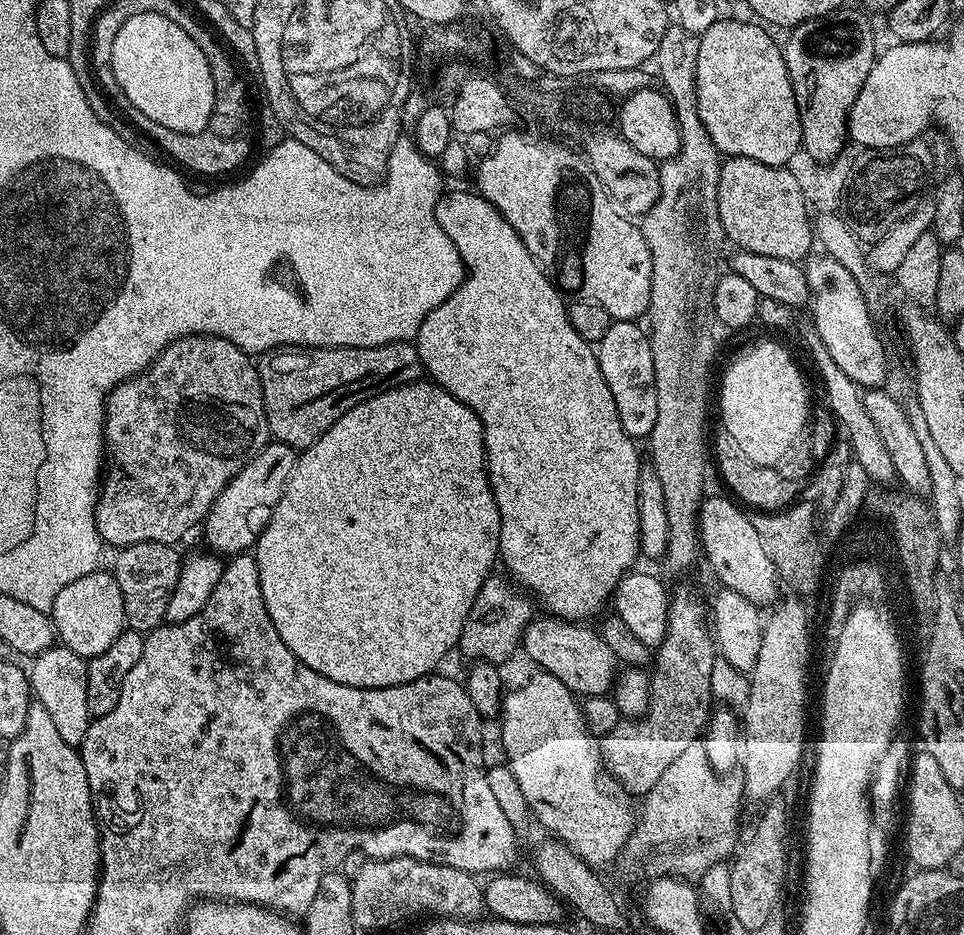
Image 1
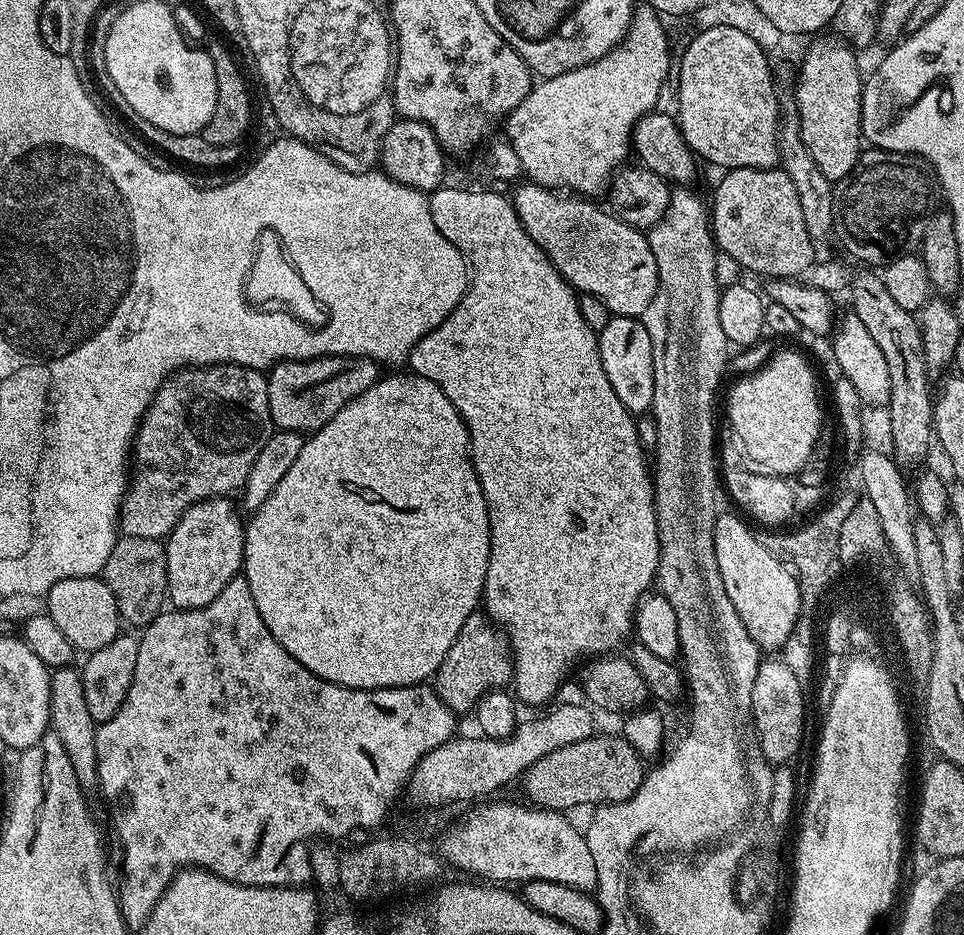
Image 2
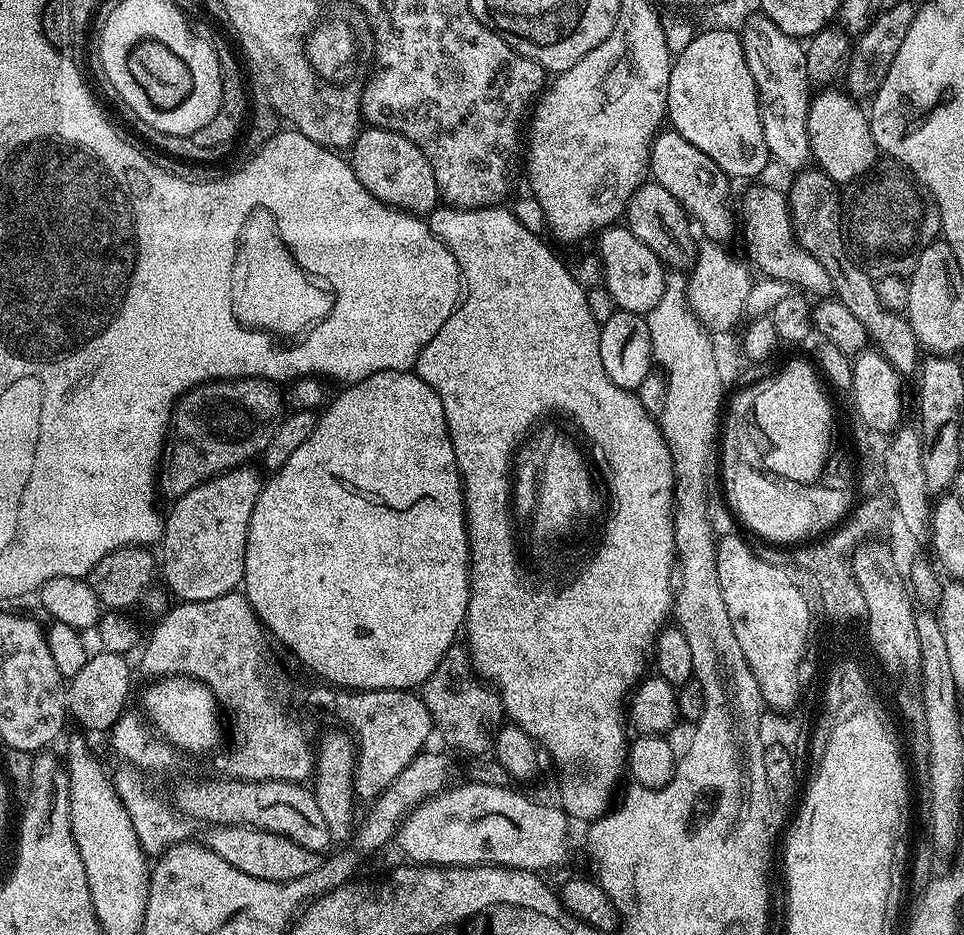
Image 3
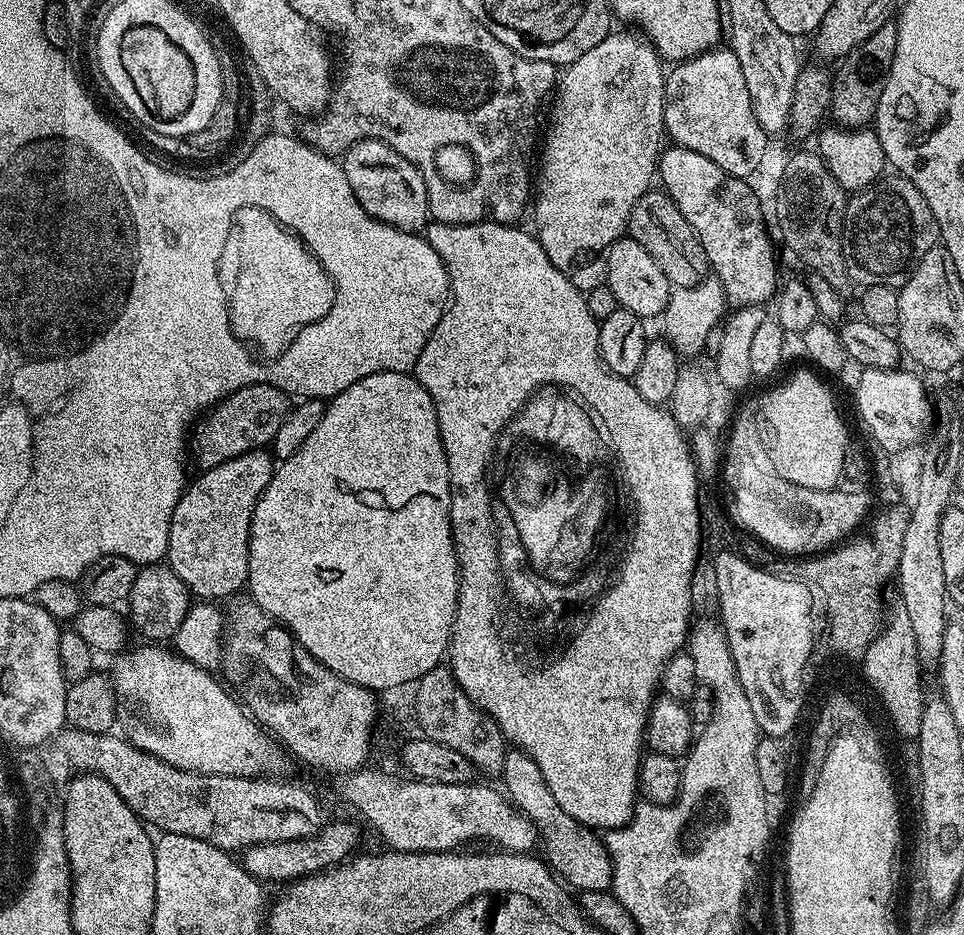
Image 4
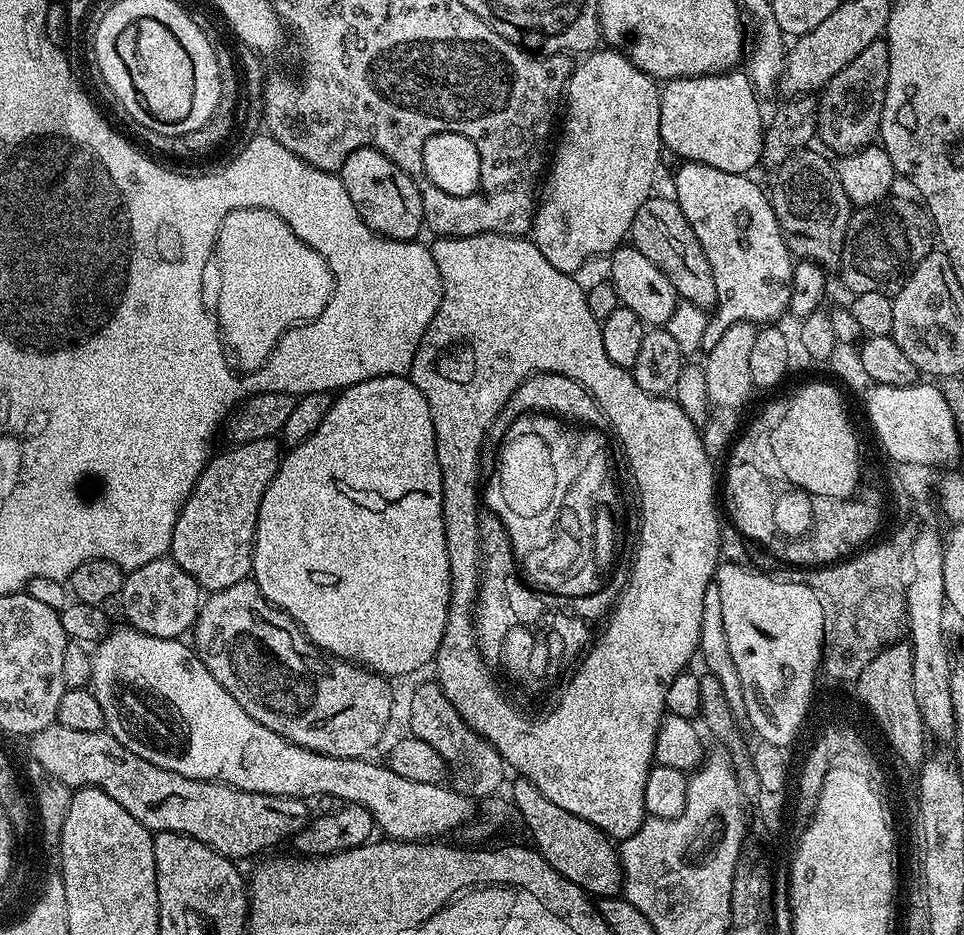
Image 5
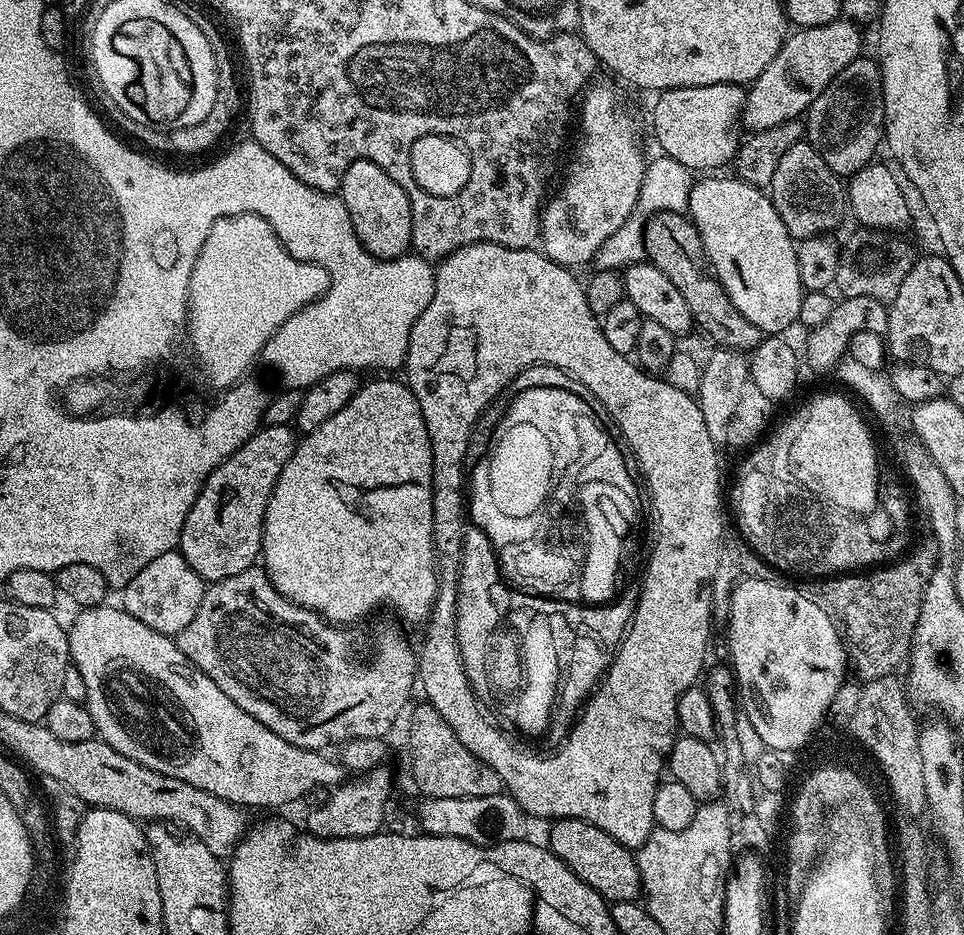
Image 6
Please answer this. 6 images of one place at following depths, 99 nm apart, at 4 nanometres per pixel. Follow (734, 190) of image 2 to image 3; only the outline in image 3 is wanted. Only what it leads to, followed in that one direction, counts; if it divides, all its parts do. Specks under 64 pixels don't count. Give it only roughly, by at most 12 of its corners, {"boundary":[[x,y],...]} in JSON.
{"boundary":[[756,184],[740,200],[747,263],[816,298],[830,274],[799,244],[787,195]]}

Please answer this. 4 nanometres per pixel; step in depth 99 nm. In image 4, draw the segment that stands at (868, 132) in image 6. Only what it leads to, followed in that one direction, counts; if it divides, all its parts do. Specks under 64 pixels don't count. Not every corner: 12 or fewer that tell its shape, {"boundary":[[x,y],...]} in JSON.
{"boundary":[[889,22],[842,61],[834,74],[830,114],[863,128],[897,52]]}

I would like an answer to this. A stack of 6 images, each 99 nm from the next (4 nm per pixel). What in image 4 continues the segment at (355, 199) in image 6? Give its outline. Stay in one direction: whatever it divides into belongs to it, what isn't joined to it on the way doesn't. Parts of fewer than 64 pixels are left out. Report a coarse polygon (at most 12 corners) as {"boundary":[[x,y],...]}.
{"boundary":[[381,140],[342,153],[354,198],[403,232],[430,223],[422,174]]}

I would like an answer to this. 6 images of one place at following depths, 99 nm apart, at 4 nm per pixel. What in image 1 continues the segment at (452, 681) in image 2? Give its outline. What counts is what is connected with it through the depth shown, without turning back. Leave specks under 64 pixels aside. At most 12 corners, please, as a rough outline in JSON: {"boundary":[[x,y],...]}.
{"boundary":[[488,576],[458,652],[497,666],[518,652],[533,601]]}

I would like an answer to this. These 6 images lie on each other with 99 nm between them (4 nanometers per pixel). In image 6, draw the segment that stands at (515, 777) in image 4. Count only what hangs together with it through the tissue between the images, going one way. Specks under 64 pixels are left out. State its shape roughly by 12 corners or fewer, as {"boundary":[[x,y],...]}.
{"boundary":[[578,818],[553,820],[547,847],[617,904],[641,899],[635,855]]}

